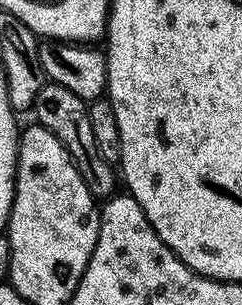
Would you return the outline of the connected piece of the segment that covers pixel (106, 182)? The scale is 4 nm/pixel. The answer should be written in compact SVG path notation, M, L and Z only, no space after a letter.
M47 82L36 96L33 115L35 114L34 119L41 127L50 130L59 139L61 146L65 146L85 186L89 186L91 195L96 198L107 198L116 191L117 172L116 169L115 172L111 169L114 168L112 161L101 158L101 150L97 150L97 142L93 142L93 129L89 127L87 105L88 101L73 94L73 90L65 90L65 86Z

